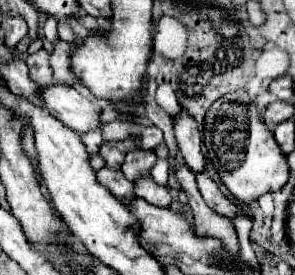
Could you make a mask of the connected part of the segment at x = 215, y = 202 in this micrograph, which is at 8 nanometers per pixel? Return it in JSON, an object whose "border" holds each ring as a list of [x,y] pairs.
{"border":[[[195,173],[195,179],[197,179],[197,185],[199,185],[199,191],[201,191],[201,195],[203,195],[203,199],[205,199],[205,203],[213,209],[213,211],[217,211],[219,215],[225,215],[225,217],[235,217],[237,213],[241,213],[241,215],[247,215],[247,213],[243,213],[243,211],[239,211],[221,191],[219,191],[219,187],[215,185],[215,181],[213,179],[209,179],[207,175],[197,175]]]}

